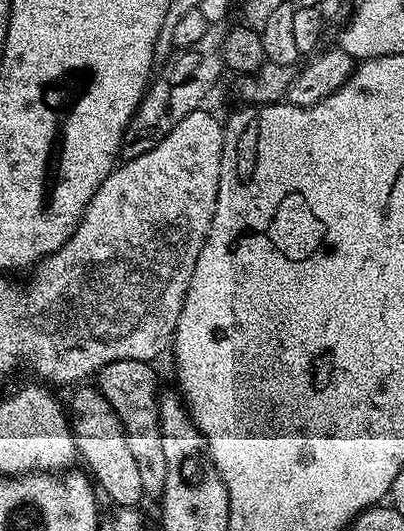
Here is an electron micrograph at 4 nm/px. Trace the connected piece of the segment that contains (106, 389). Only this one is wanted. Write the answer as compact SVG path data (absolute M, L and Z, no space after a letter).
M120 359L116 363L108 363L96 375L96 388L102 392L104 399L108 399L108 403L112 403L112 411L116 411L116 419L120 419L124 427L132 460L140 474L143 494L147 498L158 499L162 496L168 466L164 459L164 442L160 439L158 422L160 388L158 389L158 377L154 374L154 367L151 362L136 359Z

